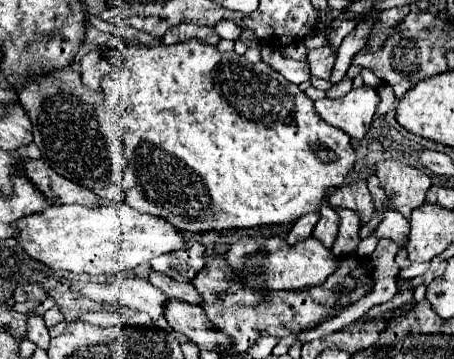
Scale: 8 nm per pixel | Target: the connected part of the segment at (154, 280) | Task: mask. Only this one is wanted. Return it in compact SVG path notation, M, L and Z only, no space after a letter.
M151 273L149 283L155 285L157 289L161 289L163 293L167 293L173 299L183 299L187 303L201 305L201 295L199 295L199 291L193 289L193 283L177 283L173 279L163 277L161 273Z

